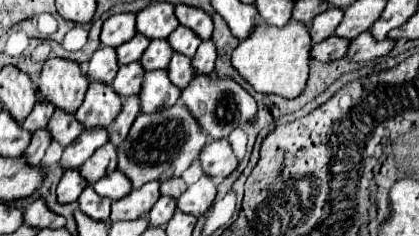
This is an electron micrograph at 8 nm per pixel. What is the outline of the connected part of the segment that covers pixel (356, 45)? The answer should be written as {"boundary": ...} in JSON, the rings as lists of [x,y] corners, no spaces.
{"boundary":[[[365,31],[361,33],[357,39],[351,41],[349,45],[349,51],[347,51],[347,59],[351,61],[371,61],[371,59],[377,59],[381,55],[387,55],[393,47],[395,47],[397,41],[393,39],[383,39],[383,41],[377,41],[371,31]]]}

